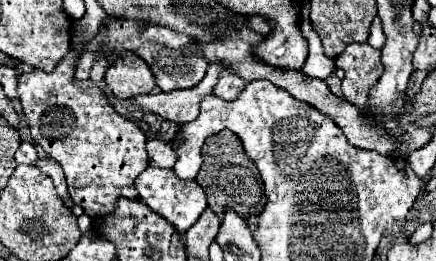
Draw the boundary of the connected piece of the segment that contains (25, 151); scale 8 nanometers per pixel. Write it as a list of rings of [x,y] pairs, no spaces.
[[[22,141],[22,145],[16,151],[16,163],[36,163],[36,161],[38,161],[36,147],[28,141]]]

